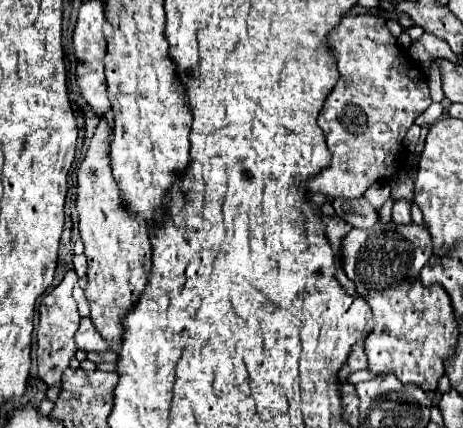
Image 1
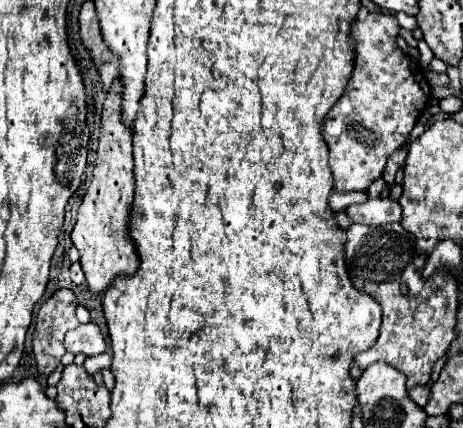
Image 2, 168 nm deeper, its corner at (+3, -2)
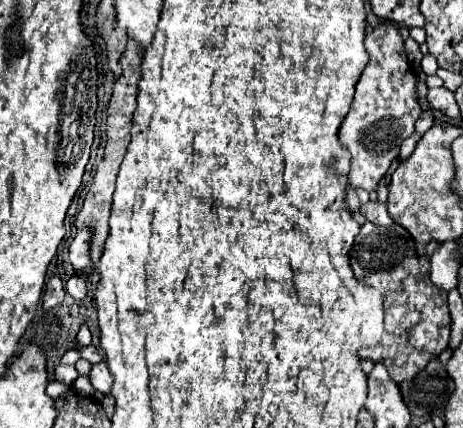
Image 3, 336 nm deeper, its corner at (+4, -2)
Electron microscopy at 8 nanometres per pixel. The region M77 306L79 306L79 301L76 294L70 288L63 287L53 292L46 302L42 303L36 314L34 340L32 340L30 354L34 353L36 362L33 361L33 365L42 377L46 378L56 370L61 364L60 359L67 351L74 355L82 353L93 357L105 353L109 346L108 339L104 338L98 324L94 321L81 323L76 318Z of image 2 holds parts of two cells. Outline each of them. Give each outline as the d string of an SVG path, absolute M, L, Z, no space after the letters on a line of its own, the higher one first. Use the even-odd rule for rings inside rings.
M63 287L53 292L46 302L42 303L40 310L36 314L34 340L32 340L30 354L34 353L36 362L33 361L33 365L42 377L50 376L57 366L61 364L60 359L67 352L64 345L66 332L77 328L81 324L78 318L76 318L75 311L77 306L79 306L79 301L76 294L70 288Z
M90 321L66 332L64 345L66 351L74 355L82 353L88 357L99 356L109 346L108 339L104 337L99 325Z

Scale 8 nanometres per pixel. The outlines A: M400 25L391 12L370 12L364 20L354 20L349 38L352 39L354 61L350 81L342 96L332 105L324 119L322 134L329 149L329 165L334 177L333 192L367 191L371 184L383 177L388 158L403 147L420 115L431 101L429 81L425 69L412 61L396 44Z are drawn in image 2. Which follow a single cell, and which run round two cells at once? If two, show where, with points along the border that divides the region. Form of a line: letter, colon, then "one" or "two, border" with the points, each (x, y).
A: one

